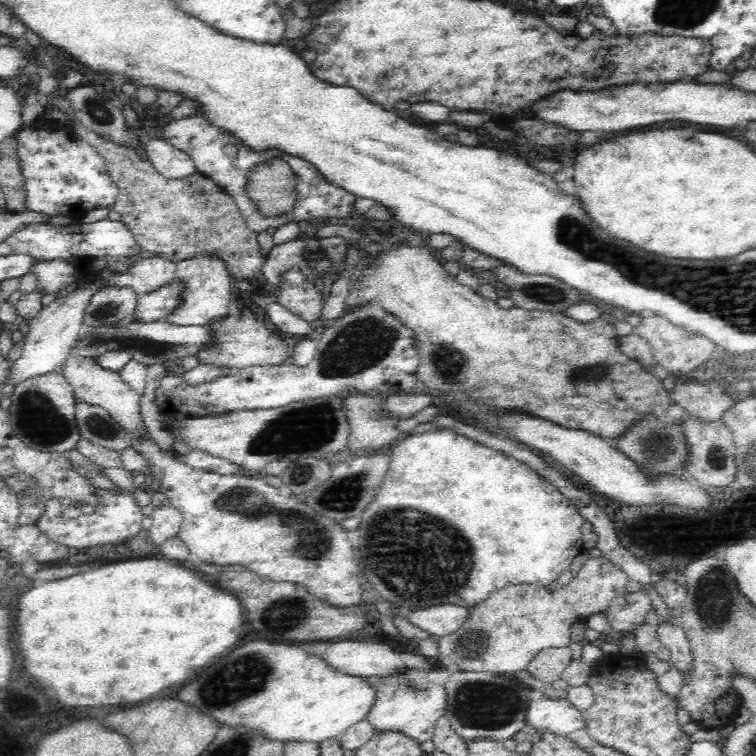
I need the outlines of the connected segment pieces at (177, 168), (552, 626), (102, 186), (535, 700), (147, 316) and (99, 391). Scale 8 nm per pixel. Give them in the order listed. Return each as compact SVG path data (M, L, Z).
M164 139L151 140L144 148L154 168L160 174L166 175L166 178L182 179L198 172L190 155L178 150Z
M604 556L590 559L572 576L568 584L557 583L548 586L530 586L514 584L504 588L492 588L488 598L483 602L469 605L465 622L451 634L440 637L439 654L445 662L458 665L460 670L490 672L497 675L511 676L512 672L527 669L527 663L539 652L547 649L566 648L572 643L571 630L576 623L587 623L590 618L600 616L606 611L610 602L626 592L628 575L611 560Z
M38 117L26 126L14 132L14 150L20 164L20 174L24 178L24 210L38 213L46 218L52 216L69 216L78 220L86 212L96 208L112 209L118 197L118 190L102 172L99 157L91 150L67 124L49 124L44 117Z
M532 690L529 701L528 723L537 729L547 728L568 735L587 726L586 713L572 705L566 693L558 698L550 698L542 691Z
M172 278L170 282L162 284L152 292L139 295L135 310L136 320L152 322L163 320L182 302L182 297L187 291L185 282Z
M69 355L63 365L62 373L74 387L78 400L91 406L98 406L110 413L110 416L119 422L131 437L142 432L142 420L138 413L140 412L139 395L122 380L119 372L100 366L93 358Z

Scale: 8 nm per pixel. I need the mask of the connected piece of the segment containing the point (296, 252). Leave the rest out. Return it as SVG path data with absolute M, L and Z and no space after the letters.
M298 237L296 240L292 240L292 242L275 244L267 255L261 272L263 272L265 280L269 281L275 294L278 292L280 277L288 268L298 266L298 269L303 269L308 267L302 256L302 252L304 252L304 239L307 238Z

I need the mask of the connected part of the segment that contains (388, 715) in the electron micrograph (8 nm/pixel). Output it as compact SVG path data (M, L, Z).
M410 670L408 674L390 678L370 678L369 681L377 690L377 701L373 704L373 709L366 719L374 725L376 731L393 730L394 732L403 732L414 738L414 740L418 740L420 744L433 737L436 723L444 718L446 712L447 694L444 686L432 682L427 672L419 670Z

